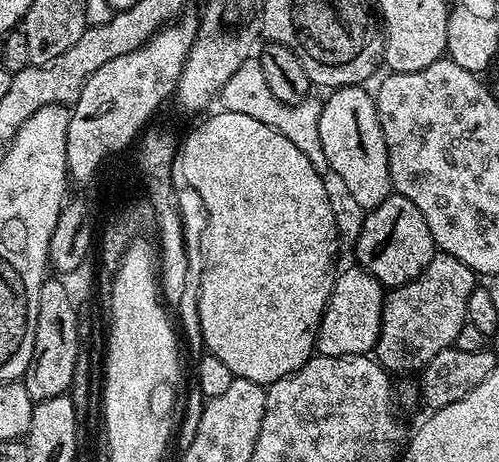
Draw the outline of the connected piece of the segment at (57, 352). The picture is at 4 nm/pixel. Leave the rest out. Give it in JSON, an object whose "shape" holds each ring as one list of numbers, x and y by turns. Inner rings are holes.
{"shape":[[57,276,46,277,45,283,39,288,39,316,35,324,35,344,31,352,31,360,27,364,23,375,23,381,27,392,35,400,54,398,66,393,72,384,75,367,75,352,78,349,78,337,76,336,76,308,74,295,69,295,69,290]]}

